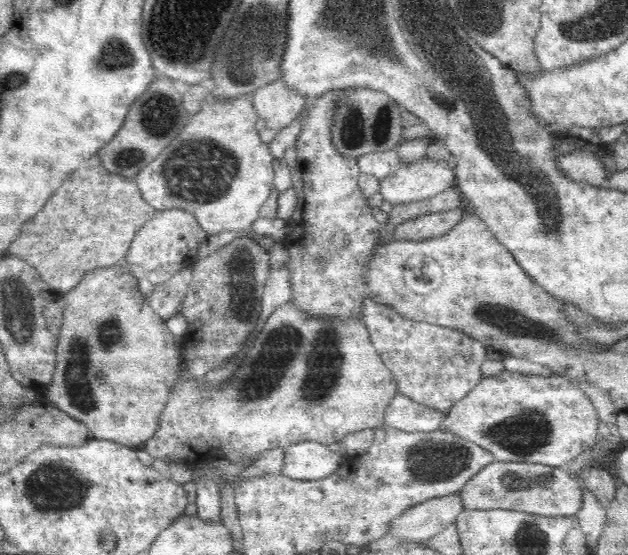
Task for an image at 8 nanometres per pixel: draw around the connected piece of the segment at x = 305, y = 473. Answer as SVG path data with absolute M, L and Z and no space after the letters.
M315 441L290 444L285 449L281 473L300 481L314 481L332 475L343 462L343 455Z

